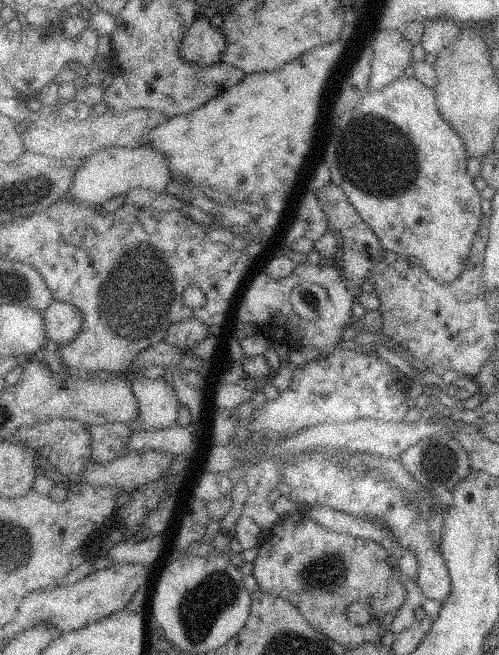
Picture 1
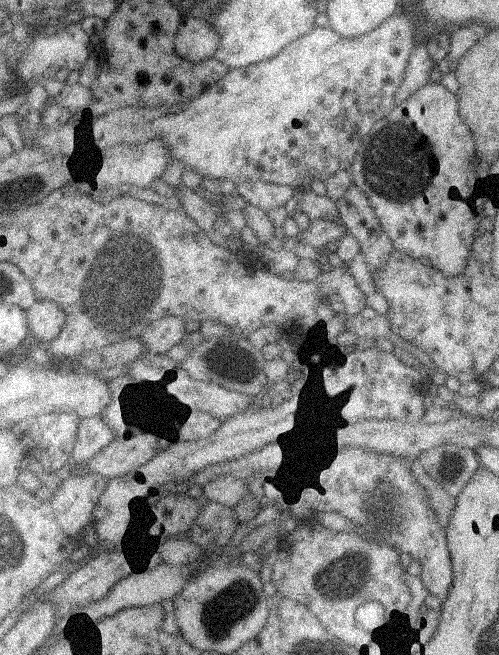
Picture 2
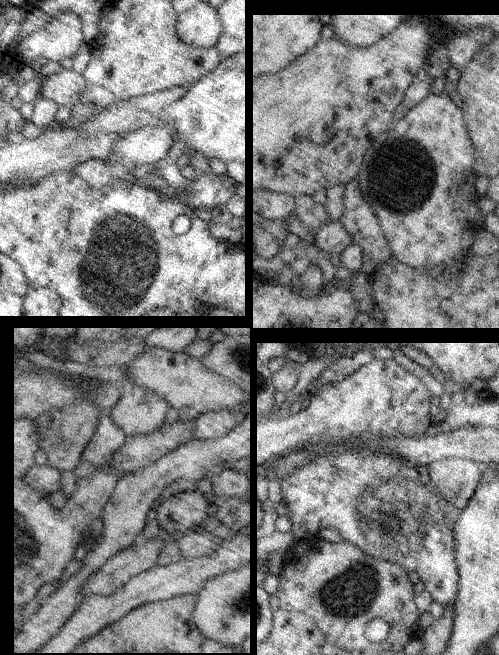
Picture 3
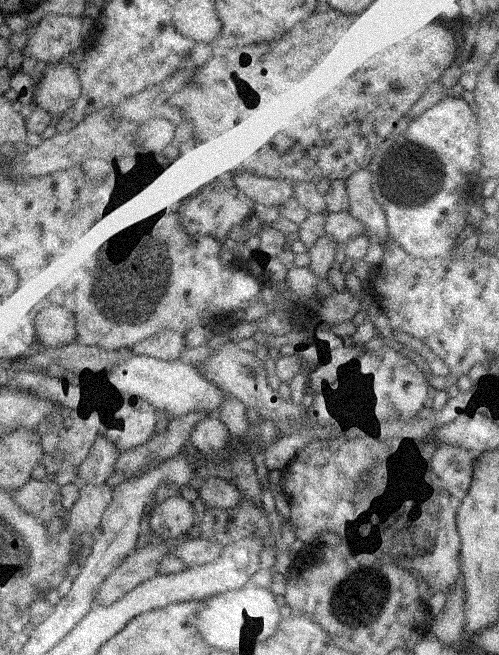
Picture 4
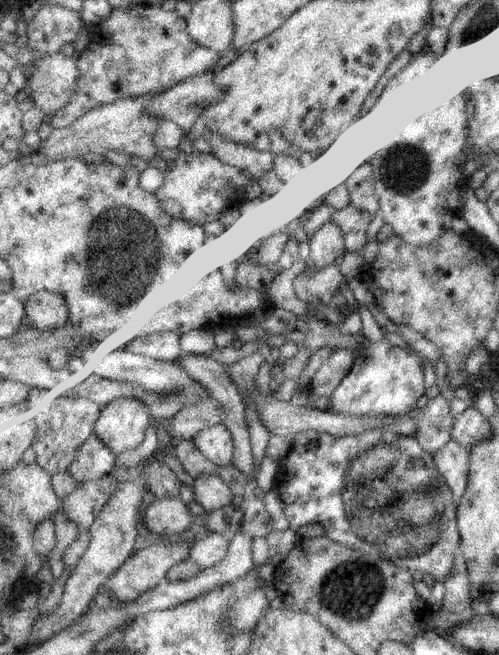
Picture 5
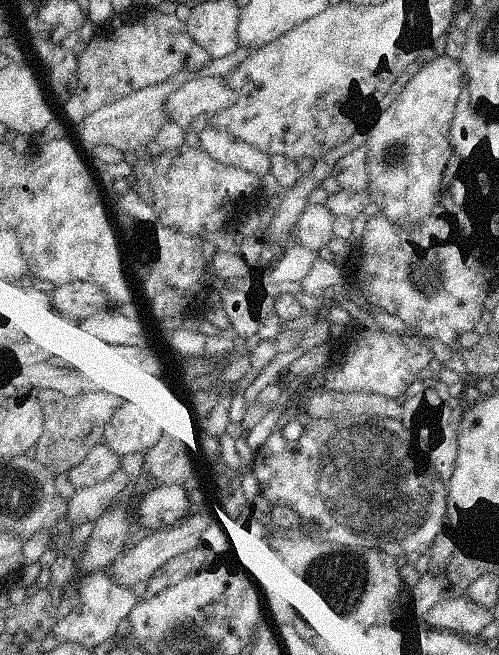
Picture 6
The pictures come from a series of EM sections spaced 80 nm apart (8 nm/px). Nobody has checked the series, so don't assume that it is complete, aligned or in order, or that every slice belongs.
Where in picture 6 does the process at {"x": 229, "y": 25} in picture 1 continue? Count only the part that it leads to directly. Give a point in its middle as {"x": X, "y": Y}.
{"x": 285, "y": 1}

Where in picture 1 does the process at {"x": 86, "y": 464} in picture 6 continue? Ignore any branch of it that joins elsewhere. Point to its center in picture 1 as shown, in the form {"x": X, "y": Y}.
{"x": 110, "y": 439}

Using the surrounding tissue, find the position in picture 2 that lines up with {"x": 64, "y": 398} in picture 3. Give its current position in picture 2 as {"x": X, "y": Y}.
{"x": 50, "y": 400}

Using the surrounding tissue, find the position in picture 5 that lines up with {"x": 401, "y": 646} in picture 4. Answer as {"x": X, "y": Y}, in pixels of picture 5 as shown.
{"x": 395, "y": 640}

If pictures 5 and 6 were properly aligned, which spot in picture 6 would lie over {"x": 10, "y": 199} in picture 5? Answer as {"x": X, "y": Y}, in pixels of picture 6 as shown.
{"x": 40, "y": 192}

